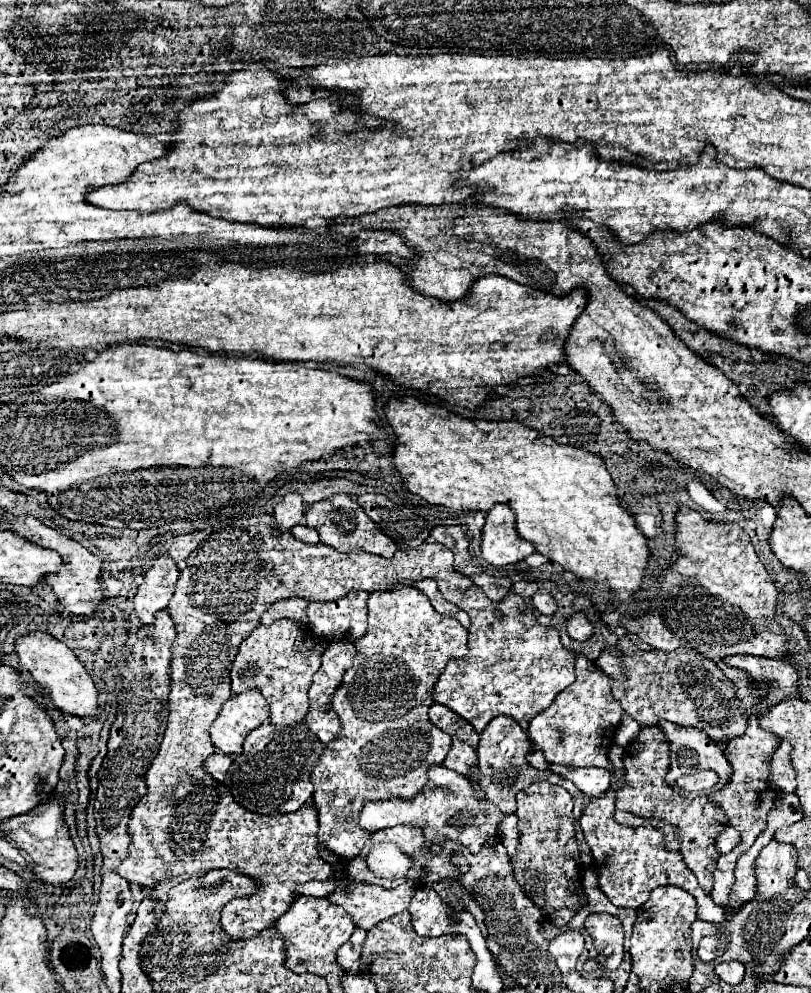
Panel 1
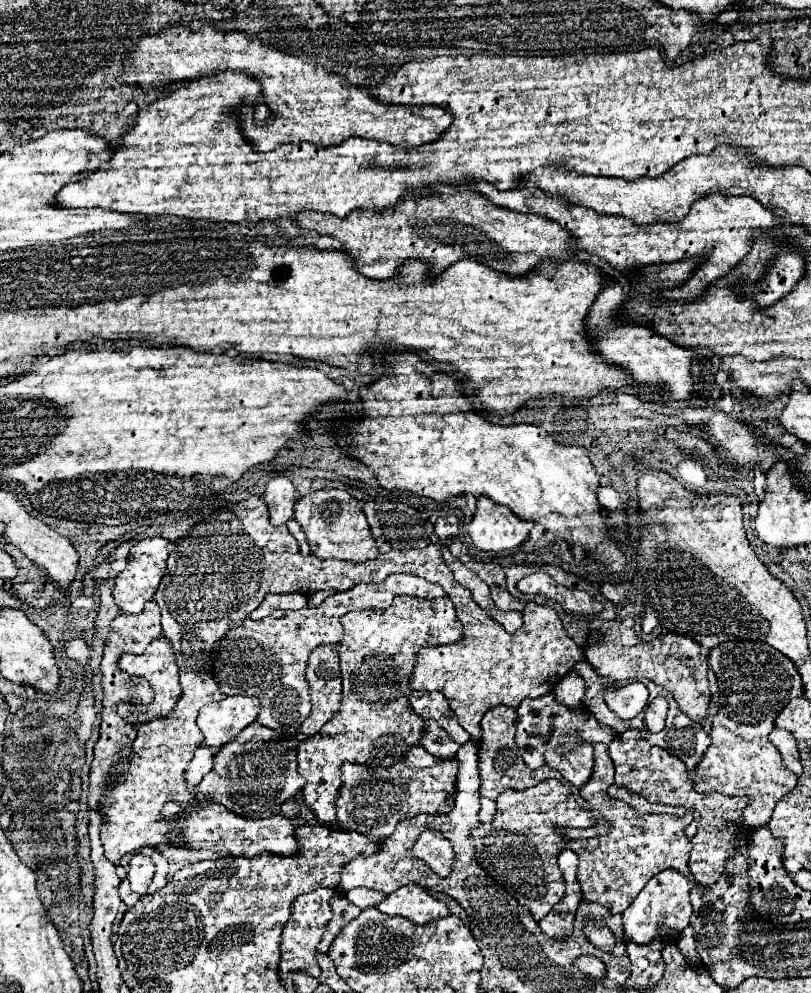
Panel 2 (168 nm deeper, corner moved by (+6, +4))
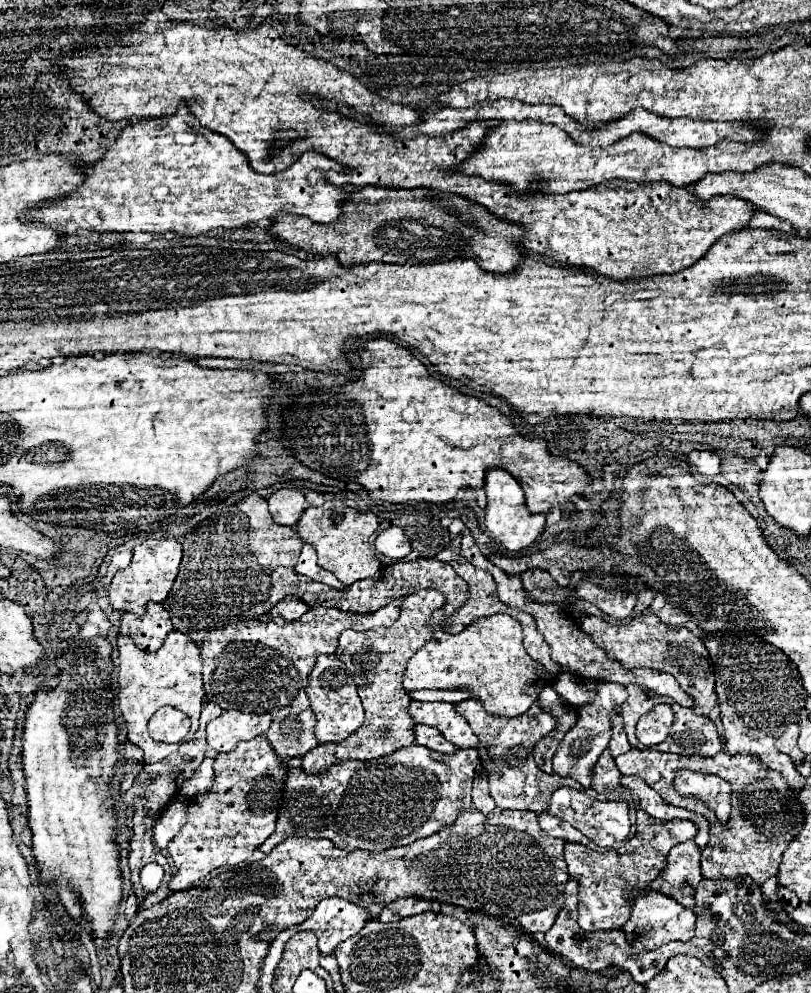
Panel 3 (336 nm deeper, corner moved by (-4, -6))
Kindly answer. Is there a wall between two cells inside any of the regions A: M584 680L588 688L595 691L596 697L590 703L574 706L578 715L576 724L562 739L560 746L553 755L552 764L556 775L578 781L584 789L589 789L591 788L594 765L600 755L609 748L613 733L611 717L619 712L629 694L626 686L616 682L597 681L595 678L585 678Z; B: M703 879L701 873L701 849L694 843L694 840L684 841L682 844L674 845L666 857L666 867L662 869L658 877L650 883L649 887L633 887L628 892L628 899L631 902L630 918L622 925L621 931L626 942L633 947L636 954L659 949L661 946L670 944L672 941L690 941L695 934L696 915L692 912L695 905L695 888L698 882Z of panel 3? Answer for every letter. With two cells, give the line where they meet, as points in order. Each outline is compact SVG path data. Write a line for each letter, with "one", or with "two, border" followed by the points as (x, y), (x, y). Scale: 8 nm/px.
A: one
B: two, border (649, 888), (663, 892), (671, 896), (678, 903), (691, 909)

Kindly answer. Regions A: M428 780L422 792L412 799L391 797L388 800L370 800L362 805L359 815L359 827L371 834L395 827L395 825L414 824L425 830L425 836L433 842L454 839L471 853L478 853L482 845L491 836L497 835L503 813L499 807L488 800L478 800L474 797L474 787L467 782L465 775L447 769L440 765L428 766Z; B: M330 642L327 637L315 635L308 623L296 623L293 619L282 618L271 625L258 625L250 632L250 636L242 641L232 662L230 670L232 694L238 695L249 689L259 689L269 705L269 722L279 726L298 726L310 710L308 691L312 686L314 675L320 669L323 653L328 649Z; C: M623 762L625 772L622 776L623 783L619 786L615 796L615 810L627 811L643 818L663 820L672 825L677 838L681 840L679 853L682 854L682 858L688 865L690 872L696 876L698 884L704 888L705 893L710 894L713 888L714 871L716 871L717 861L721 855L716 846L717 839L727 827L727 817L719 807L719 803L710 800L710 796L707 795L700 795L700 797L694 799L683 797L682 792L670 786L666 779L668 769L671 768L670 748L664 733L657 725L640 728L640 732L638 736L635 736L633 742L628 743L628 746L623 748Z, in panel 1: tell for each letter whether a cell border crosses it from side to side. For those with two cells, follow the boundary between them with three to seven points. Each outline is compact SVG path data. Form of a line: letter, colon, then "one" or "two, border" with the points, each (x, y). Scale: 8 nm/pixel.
A: one
B: one
C: one

